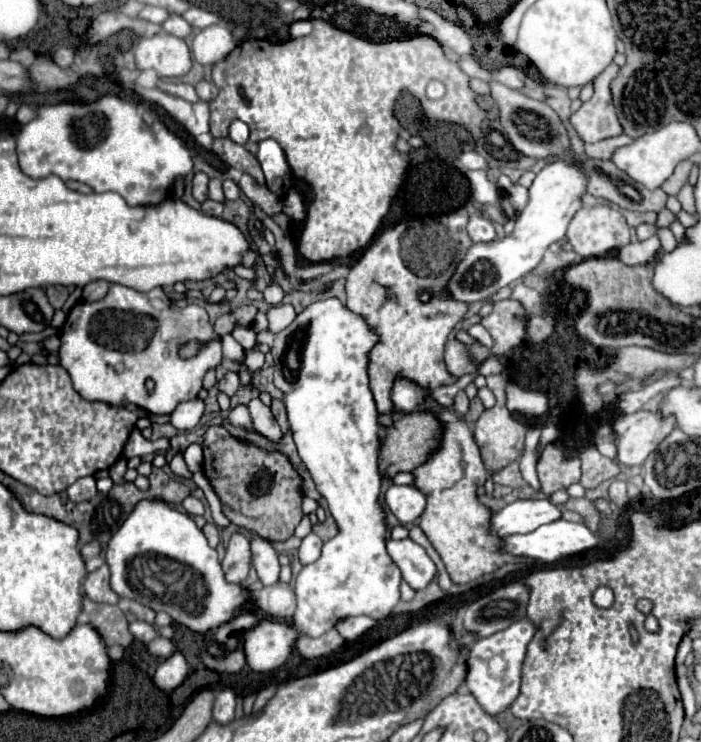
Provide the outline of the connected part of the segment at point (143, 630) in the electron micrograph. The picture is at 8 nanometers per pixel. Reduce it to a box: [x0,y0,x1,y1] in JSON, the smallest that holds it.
[130,620,158,644]

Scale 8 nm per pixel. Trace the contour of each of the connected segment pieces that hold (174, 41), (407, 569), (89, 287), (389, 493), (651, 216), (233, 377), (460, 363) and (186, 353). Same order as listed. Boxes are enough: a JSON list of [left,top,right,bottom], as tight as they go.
[[134,34,192,78],[386,538,436,590],[82,280,110,302],[384,484,426,524],[624,210,658,228],[218,372,240,398],[446,338,490,376],[178,340,206,358]]

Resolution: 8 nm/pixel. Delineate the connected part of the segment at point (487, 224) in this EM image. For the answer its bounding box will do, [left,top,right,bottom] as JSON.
[468,212,496,242]

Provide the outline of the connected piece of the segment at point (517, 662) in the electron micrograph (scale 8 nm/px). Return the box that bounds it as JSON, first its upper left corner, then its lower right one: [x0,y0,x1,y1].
[466,618,536,716]

